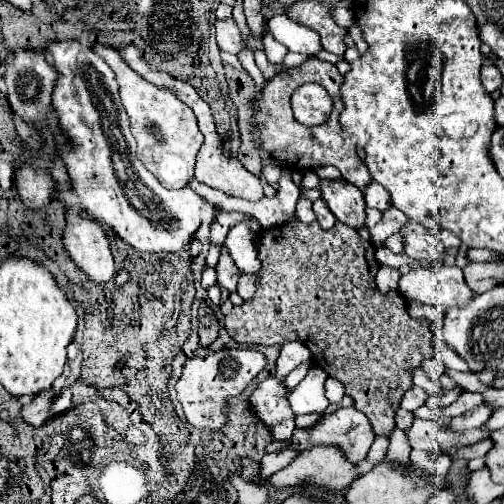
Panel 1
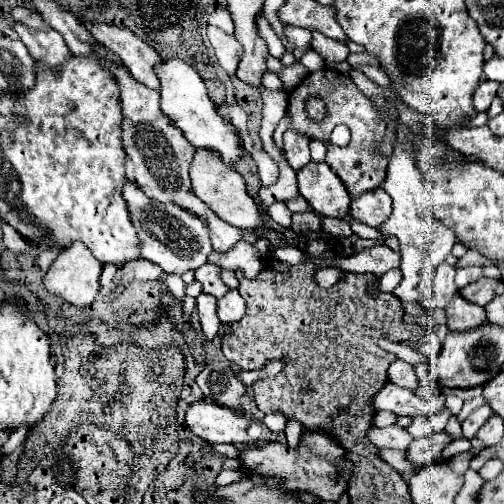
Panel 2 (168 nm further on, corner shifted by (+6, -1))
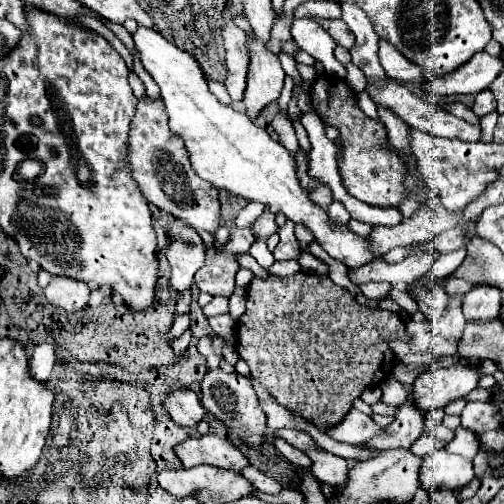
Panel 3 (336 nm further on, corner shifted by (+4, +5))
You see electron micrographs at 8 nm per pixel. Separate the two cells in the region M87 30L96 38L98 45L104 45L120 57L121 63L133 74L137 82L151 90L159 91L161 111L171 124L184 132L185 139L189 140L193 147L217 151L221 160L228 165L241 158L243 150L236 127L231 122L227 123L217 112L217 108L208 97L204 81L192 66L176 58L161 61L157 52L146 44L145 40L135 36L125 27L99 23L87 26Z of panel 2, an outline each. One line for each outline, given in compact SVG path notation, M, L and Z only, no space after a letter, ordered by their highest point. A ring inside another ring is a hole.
M93 24L87 30L98 45L104 45L120 57L121 63L133 74L135 80L151 90L161 90L156 66L160 56L145 40L135 36L130 29L113 24Z
M171 58L157 63L157 75L160 77L161 95L160 107L165 117L171 124L184 132L185 139L193 144L193 147L208 148L217 151L221 160L232 165L241 158L241 140L236 133L236 127L227 123L217 112L214 103L207 94L207 88L199 72L187 64L184 60Z

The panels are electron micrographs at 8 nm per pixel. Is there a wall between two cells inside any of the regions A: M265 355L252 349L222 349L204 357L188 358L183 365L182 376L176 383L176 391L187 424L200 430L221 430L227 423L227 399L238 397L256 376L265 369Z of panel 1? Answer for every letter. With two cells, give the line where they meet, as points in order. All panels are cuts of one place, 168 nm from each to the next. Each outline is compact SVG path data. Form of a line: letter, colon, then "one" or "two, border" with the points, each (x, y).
A: one

